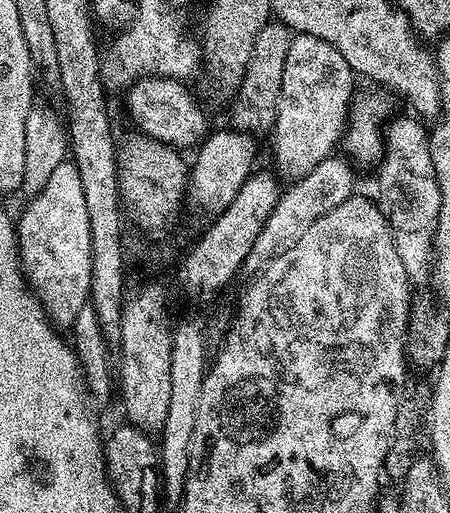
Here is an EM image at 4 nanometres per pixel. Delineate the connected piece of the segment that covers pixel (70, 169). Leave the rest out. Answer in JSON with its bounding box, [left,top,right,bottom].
[16,161,92,329]

